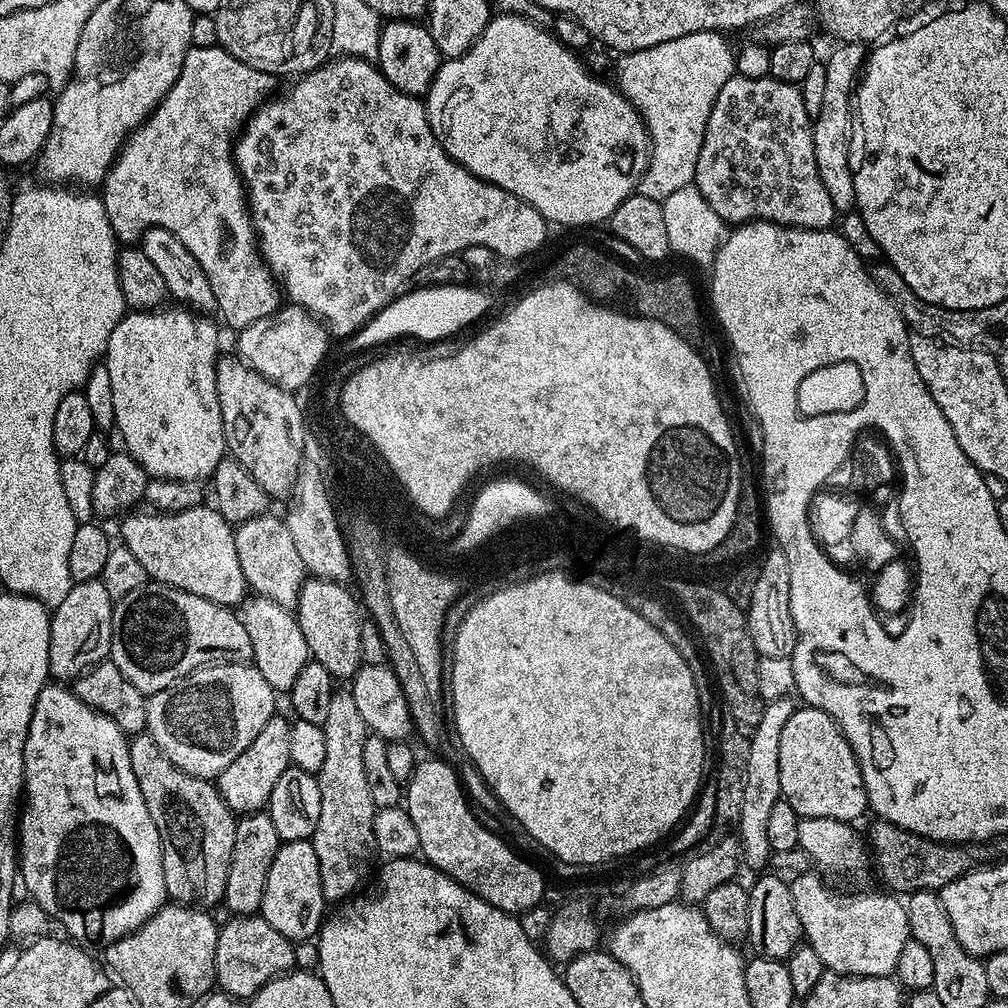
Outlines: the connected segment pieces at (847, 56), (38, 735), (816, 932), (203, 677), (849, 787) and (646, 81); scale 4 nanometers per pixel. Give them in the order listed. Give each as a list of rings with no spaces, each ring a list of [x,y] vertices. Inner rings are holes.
[[[843,42],[837,43],[835,47],[828,60],[823,61],[826,86],[822,97],[822,110],[818,110],[818,114],[814,117],[812,137],[814,158],[818,174],[822,178],[822,186],[826,186],[826,194],[830,194],[830,202],[834,202],[837,213],[845,214],[853,211],[856,202],[854,164],[853,161],[848,161],[848,151],[852,148],[852,132],[854,136],[854,85],[866,60],[866,48],[863,43]]]
[[[48,682],[38,694],[24,747],[24,786],[22,807],[18,812],[18,872],[25,876],[29,897],[35,900],[38,906],[42,906],[42,910],[46,910],[48,917],[55,923],[57,920],[69,932],[65,933],[76,942],[100,944],[99,946],[110,945],[115,940],[138,931],[166,903],[162,870],[164,855],[158,826],[154,826],[154,818],[150,818],[150,810],[146,810],[146,798],[142,798],[142,790],[138,790],[138,778],[134,778],[134,766],[130,766],[129,743],[129,737],[113,720],[106,718],[100,712],[95,712],[89,704],[79,700],[71,687]]]
[[[805,874],[792,882],[794,910],[798,910],[800,931],[803,939],[822,958],[825,969],[839,976],[887,976],[896,968],[898,954],[908,941],[908,910],[892,896],[864,894],[862,896],[835,896],[830,889],[820,884],[819,875]]]
[[[209,664],[147,697],[146,732],[174,766],[212,780],[262,734],[262,726],[277,715],[276,700],[278,693],[255,664]]]
[[[807,706],[793,709],[778,742],[778,768],[781,797],[801,819],[832,817],[851,823],[867,811],[868,795],[856,755],[825,711]]]
[[[719,31],[691,32],[680,35],[668,42],[656,46],[644,47],[642,50],[621,53],[616,64],[616,86],[631,102],[643,119],[648,132],[648,164],[644,174],[637,179],[637,195],[653,198],[663,203],[664,200],[680,190],[683,186],[692,184],[695,179],[698,150],[704,140],[706,122],[718,91],[726,81],[735,75],[735,53],[730,50],[727,42]]]

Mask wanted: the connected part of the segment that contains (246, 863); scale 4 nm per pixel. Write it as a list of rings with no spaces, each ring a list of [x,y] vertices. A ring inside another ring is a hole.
[[[267,811],[250,812],[237,819],[236,841],[230,854],[230,870],[226,874],[226,890],[222,901],[223,907],[228,908],[232,916],[254,916],[259,913],[262,890],[266,888],[266,874],[281,843],[278,830],[274,830],[274,822]]]

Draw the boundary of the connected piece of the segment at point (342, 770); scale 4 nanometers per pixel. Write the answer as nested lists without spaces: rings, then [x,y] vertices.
[[[348,690],[333,691],[329,713],[322,727],[326,734],[326,755],[316,773],[322,803],[311,841],[318,857],[325,901],[338,904],[358,890],[356,888],[363,882],[372,858],[376,855],[376,839],[373,836],[376,809],[370,798],[370,790],[367,789],[363,765],[363,747],[370,733]]]

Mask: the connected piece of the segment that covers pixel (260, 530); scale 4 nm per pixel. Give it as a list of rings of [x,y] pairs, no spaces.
[[[272,515],[250,518],[245,524],[235,525],[234,546],[238,546],[238,562],[242,562],[242,572],[255,595],[292,610],[300,603],[300,591],[306,579],[304,563],[287,523]]]

